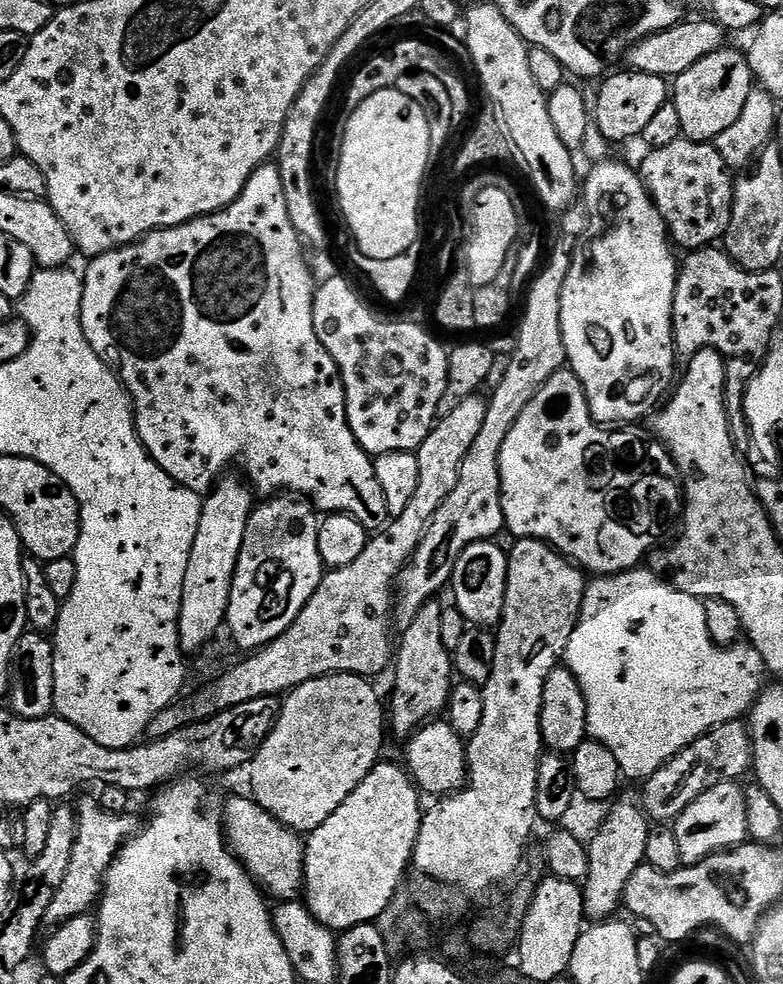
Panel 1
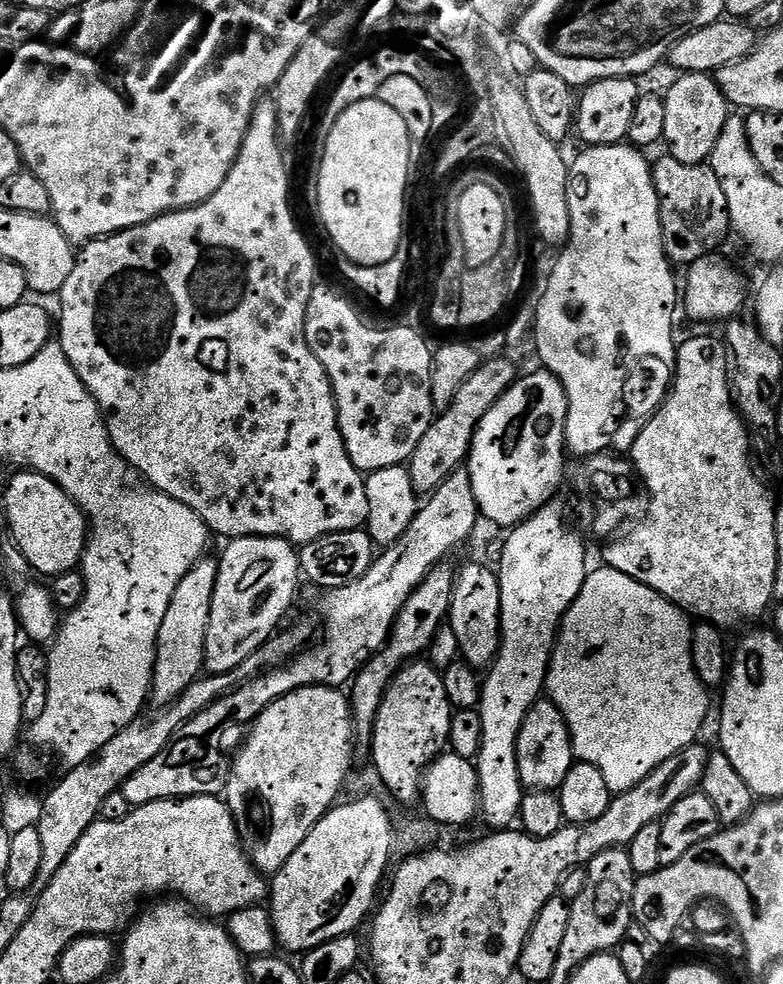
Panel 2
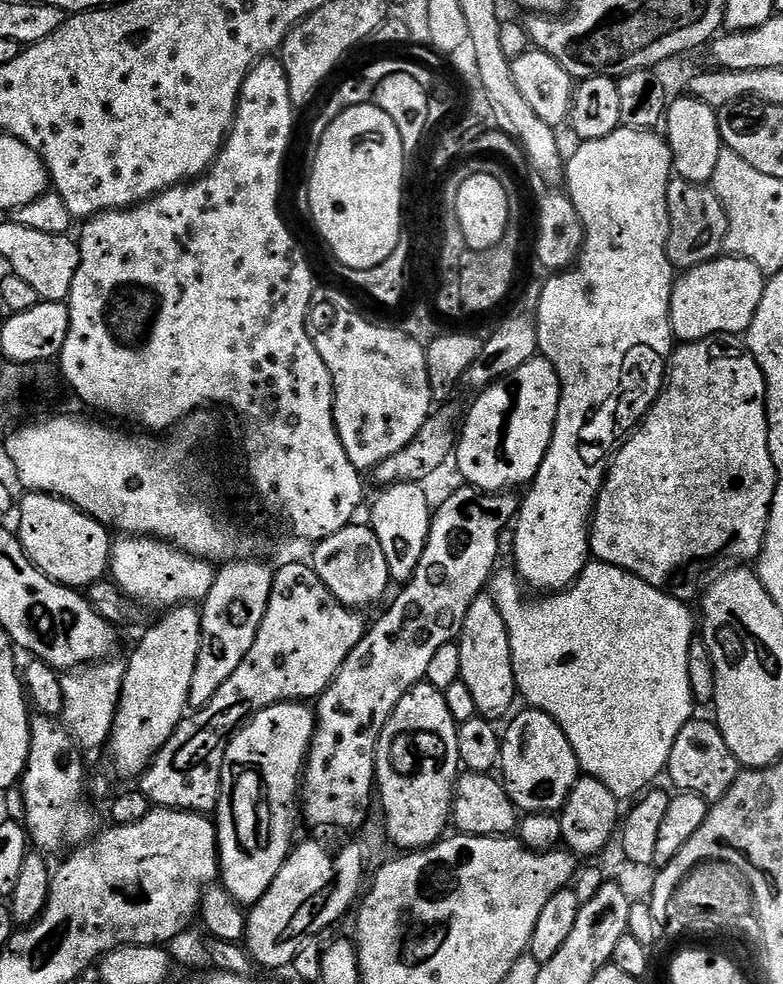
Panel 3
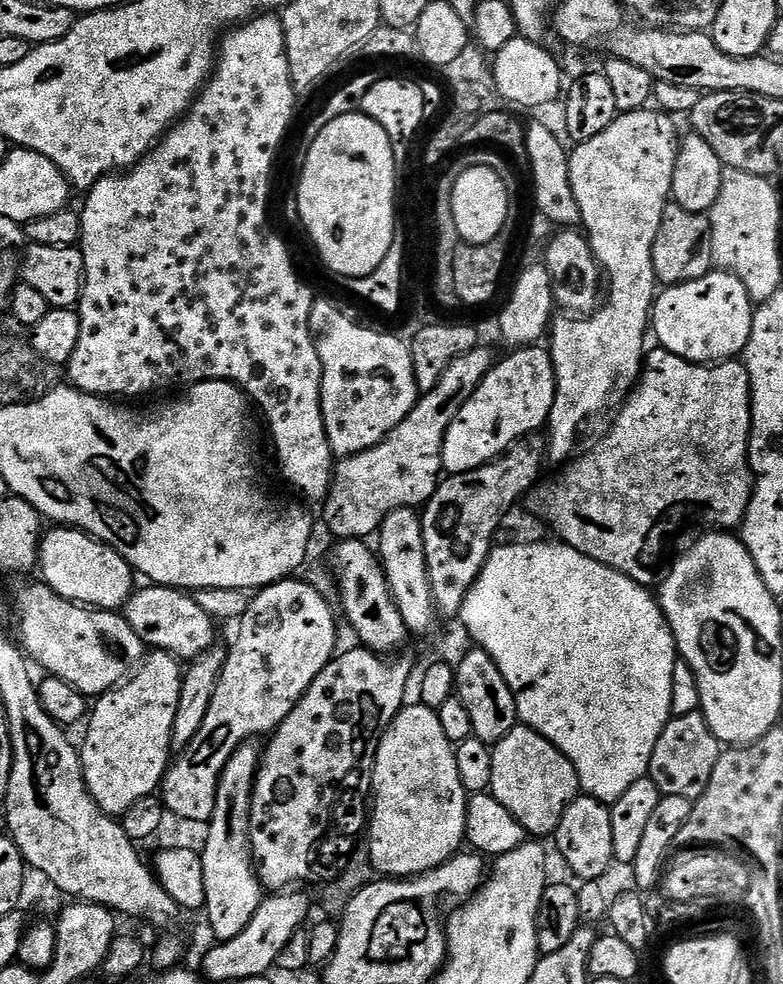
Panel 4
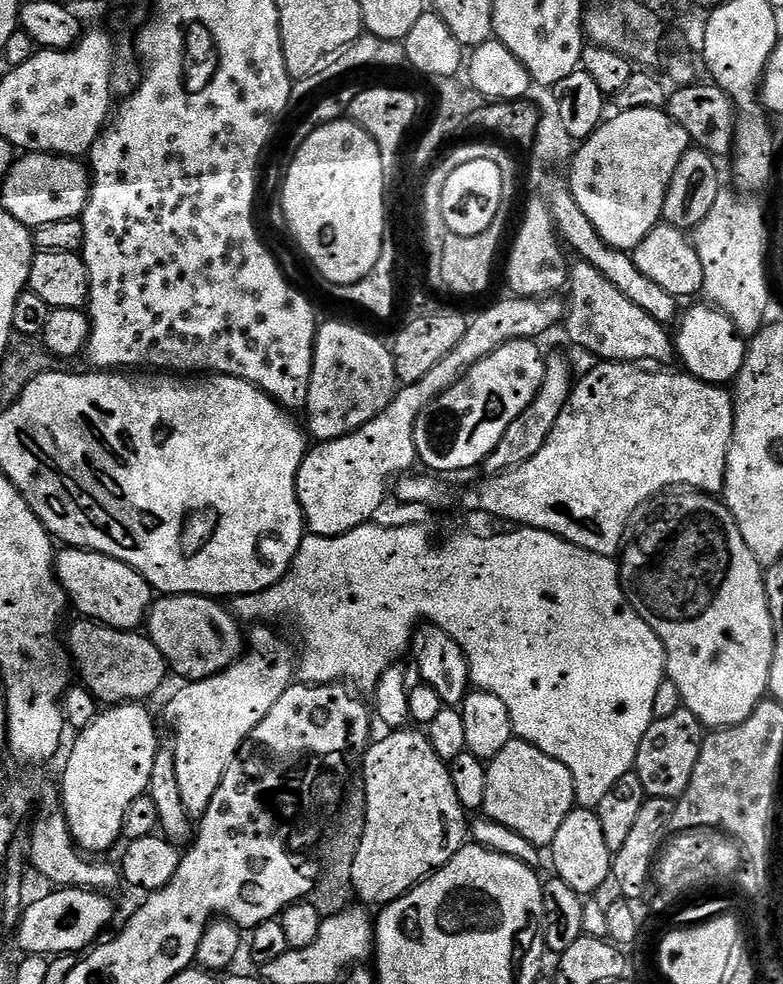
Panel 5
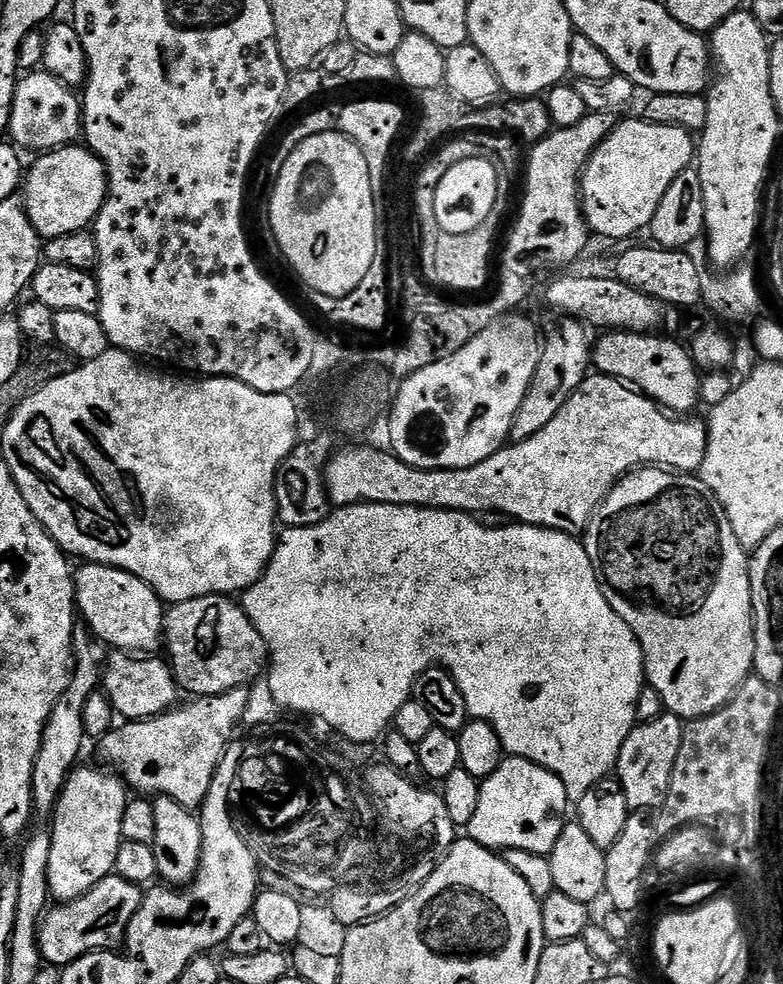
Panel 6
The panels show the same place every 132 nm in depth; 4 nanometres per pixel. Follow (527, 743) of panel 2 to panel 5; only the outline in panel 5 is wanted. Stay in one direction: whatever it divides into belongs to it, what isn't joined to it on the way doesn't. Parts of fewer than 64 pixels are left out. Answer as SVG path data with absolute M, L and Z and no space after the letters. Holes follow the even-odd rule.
M514 738L487 765L486 798L483 815L498 822L514 834L522 834L526 842L537 846L551 845L558 826L566 822L576 804L574 782L570 770L525 740Z

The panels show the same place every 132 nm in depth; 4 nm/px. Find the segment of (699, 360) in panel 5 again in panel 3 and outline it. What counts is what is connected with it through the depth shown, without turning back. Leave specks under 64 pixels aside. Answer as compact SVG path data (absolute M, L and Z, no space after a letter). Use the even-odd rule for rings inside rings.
M721 254L697 268L689 268L672 286L672 334L677 341L695 342L710 336L736 336L747 333L754 322L754 310L762 302L766 273L741 256Z

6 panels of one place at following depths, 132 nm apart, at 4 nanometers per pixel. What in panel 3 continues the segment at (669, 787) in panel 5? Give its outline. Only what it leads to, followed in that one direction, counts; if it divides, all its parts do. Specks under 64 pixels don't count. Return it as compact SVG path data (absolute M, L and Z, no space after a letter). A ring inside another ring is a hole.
M693 718L686 722L686 726L682 726L678 738L674 738L666 776L672 779L673 789L677 793L697 795L703 800L715 802L722 798L722 794L726 794L726 790L730 790L741 771L741 764L734 758L730 746L726 746L726 738L722 738L715 722Z

